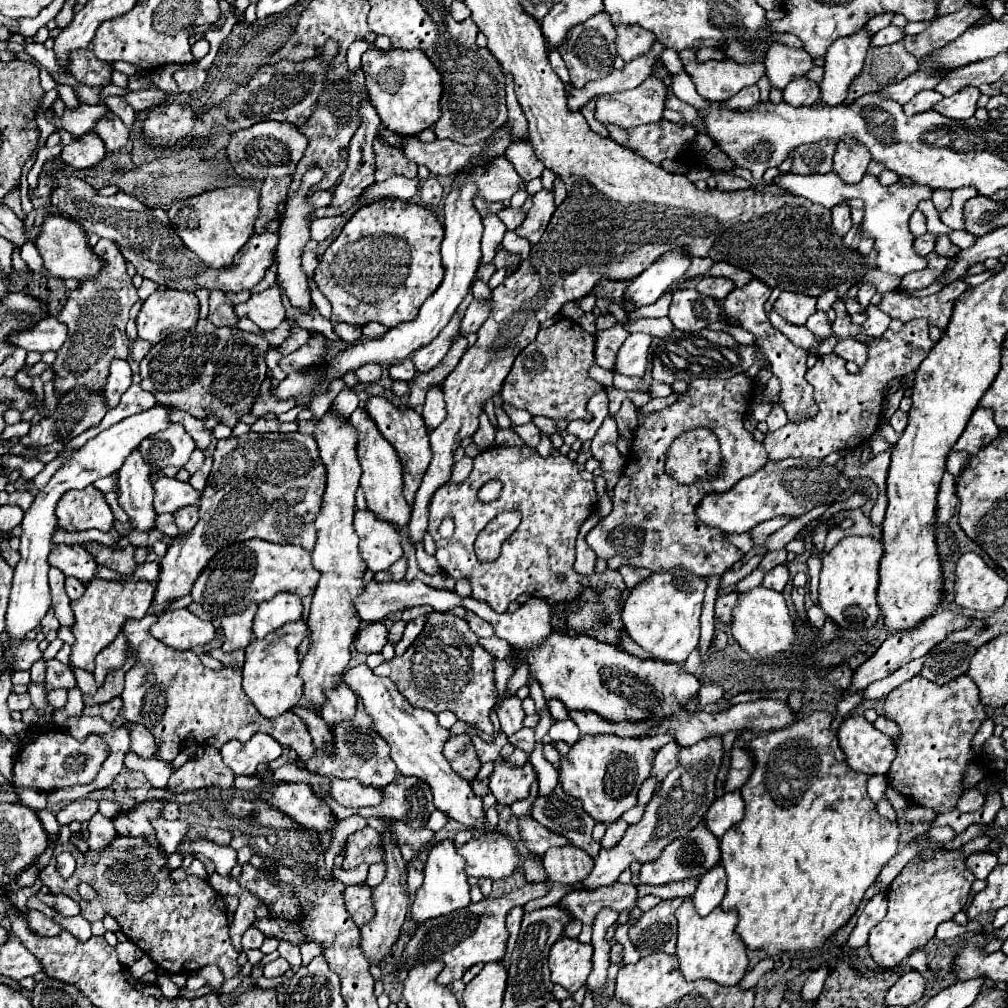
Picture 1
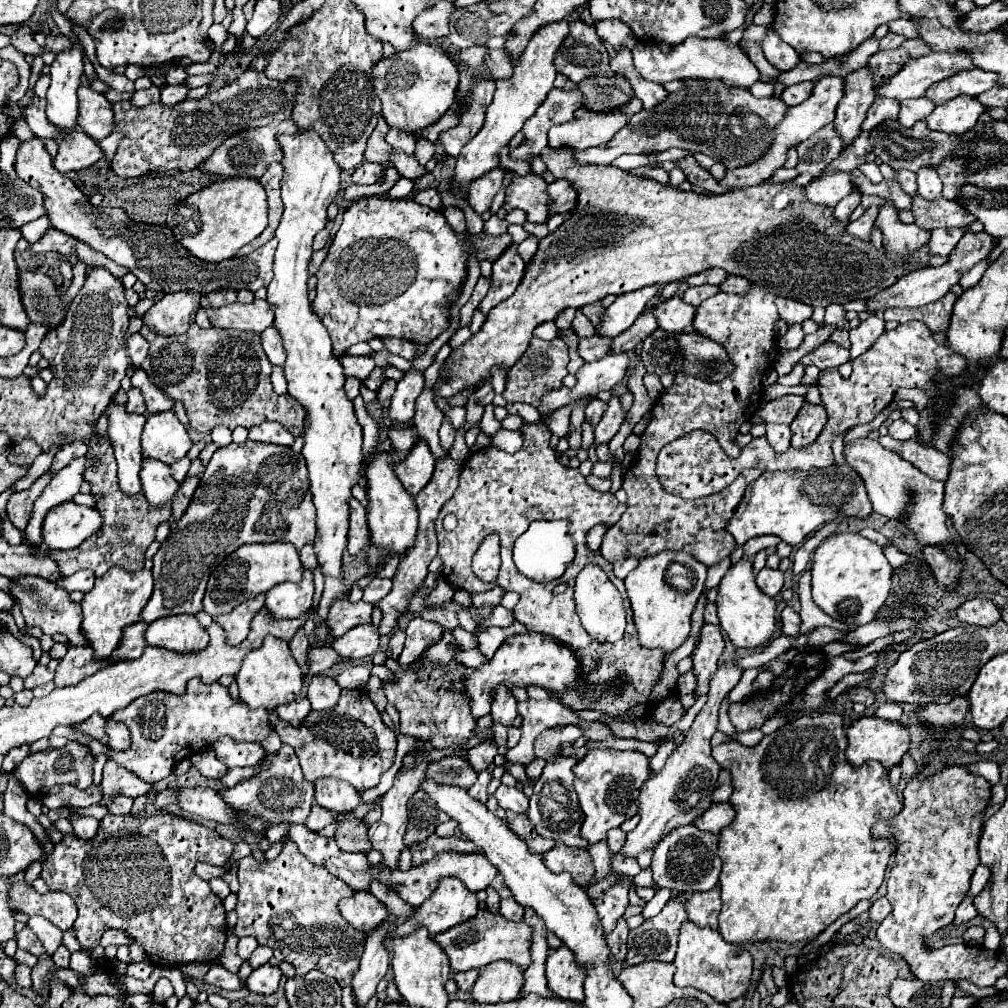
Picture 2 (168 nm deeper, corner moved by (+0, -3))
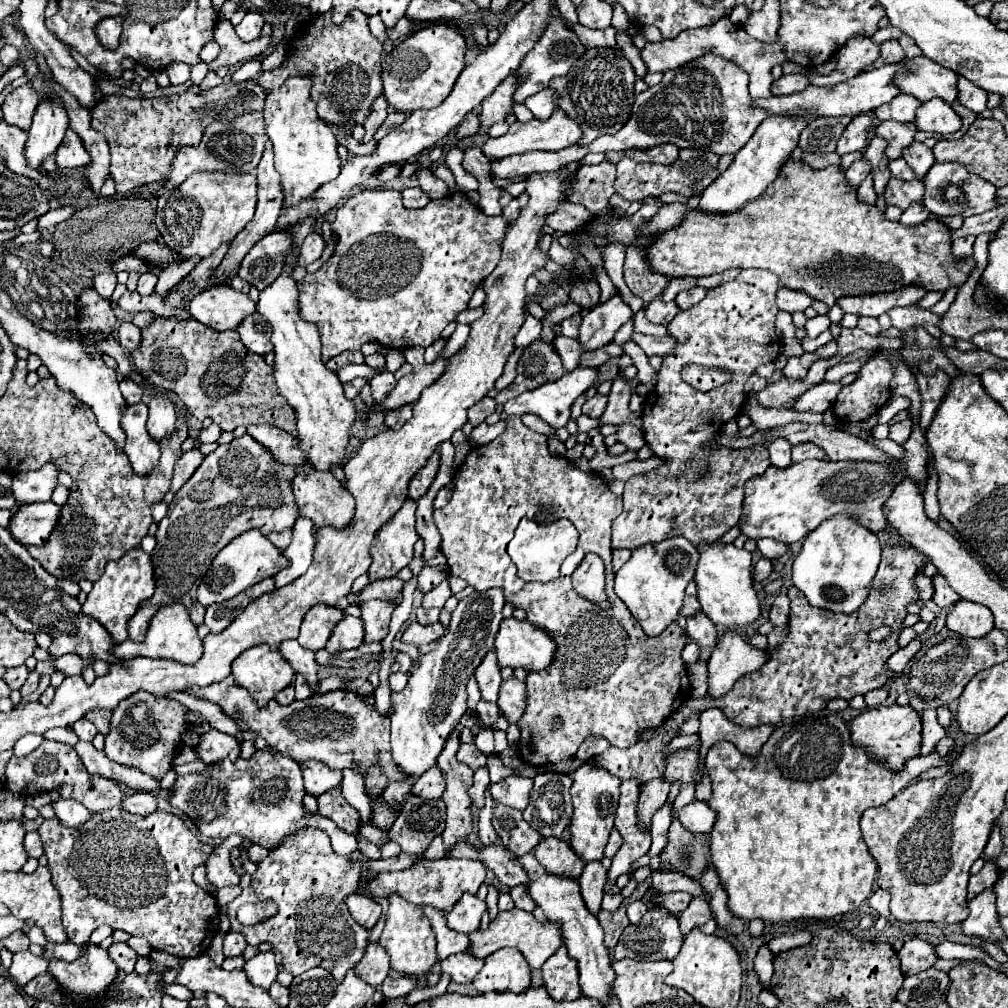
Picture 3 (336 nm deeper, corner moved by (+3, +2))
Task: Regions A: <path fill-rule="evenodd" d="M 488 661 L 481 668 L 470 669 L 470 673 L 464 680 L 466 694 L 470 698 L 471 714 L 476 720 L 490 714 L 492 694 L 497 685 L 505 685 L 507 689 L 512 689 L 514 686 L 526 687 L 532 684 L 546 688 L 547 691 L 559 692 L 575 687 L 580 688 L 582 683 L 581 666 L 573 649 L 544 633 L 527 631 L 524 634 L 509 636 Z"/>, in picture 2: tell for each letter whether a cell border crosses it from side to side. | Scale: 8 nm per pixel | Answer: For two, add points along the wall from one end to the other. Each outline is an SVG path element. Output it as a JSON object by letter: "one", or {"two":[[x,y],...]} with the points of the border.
{"A":"one"}

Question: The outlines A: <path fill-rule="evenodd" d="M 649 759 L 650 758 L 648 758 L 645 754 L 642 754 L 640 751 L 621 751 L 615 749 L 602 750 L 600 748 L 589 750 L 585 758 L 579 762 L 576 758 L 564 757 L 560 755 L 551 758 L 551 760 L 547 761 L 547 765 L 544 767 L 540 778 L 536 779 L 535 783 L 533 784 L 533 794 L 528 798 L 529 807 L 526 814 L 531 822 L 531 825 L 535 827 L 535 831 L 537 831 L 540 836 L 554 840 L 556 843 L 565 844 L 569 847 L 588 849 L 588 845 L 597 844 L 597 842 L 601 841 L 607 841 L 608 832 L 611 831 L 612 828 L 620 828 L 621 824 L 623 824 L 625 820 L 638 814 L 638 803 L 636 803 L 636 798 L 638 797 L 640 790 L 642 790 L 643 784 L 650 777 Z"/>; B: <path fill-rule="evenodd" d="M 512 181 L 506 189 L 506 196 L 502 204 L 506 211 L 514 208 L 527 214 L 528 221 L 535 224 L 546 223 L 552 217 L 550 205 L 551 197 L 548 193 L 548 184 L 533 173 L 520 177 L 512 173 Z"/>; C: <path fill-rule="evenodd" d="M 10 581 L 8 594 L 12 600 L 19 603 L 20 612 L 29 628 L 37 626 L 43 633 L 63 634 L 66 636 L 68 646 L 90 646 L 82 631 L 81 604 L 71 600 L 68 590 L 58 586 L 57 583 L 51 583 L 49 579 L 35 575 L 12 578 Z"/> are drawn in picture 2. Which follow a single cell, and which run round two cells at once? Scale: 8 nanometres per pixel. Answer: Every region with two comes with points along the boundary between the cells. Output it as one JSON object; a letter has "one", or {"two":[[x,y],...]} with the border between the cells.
{"A":{"two":[[578,762],[572,768],[573,788],[583,814],[579,832],[588,844]]},"B":"one","C":"one"}

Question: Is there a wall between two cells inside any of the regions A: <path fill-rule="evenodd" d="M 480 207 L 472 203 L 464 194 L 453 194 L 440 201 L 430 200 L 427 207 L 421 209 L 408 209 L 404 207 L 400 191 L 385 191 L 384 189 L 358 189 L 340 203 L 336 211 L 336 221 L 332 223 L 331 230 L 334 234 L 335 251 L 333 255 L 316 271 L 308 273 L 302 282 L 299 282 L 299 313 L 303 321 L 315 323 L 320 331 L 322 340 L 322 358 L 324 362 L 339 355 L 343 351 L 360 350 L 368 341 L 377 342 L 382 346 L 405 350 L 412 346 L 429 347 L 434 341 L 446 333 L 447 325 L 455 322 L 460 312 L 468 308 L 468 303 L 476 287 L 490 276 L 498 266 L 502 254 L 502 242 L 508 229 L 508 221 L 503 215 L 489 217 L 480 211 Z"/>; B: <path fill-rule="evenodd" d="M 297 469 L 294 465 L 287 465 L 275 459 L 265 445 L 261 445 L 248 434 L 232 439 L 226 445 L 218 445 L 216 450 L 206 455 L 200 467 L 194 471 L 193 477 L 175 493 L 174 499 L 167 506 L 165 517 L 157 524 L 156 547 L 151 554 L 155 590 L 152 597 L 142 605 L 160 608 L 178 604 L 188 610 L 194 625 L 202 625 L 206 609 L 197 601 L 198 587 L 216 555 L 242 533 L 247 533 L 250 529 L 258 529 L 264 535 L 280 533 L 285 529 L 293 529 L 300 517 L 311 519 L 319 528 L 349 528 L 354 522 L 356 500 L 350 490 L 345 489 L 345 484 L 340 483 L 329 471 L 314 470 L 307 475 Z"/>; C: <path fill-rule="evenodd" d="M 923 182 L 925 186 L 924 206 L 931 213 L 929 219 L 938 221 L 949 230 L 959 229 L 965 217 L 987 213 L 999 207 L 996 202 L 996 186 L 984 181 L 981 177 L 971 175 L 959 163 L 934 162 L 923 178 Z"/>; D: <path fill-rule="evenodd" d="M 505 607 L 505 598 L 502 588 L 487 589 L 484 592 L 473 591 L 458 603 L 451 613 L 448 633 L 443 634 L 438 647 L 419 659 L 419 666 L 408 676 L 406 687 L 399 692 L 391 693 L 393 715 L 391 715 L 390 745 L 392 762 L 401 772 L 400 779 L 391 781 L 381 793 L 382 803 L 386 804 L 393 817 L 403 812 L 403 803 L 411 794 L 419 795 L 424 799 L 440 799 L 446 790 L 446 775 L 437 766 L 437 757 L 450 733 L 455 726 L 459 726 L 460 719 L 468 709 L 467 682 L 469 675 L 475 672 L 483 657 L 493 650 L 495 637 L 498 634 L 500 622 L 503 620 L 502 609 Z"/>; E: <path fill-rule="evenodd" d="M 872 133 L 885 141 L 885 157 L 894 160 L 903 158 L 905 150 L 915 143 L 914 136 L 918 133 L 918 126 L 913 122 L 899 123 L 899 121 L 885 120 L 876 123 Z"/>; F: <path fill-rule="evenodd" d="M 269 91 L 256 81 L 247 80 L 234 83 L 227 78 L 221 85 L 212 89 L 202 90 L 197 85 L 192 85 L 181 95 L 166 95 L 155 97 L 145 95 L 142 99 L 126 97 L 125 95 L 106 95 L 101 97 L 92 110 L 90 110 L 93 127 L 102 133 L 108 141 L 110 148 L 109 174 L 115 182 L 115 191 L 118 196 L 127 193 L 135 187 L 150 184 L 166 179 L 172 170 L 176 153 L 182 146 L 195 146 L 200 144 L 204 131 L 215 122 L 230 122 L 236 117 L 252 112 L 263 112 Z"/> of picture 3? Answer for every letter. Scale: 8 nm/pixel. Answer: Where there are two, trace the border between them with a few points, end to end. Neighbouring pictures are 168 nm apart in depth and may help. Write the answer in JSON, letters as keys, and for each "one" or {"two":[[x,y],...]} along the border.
{"A":"one","B":{"two":[[297,471],[291,482],[291,489],[301,516]]},"C":{"two":[[931,214],[940,216],[959,214],[962,218]]},"D":{"two":[[436,766],[428,768],[415,781],[410,791],[411,793]]},"E":"one","F":"one"}

